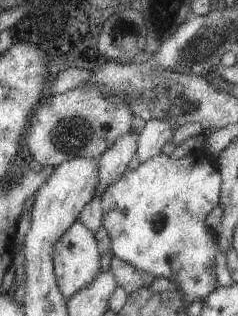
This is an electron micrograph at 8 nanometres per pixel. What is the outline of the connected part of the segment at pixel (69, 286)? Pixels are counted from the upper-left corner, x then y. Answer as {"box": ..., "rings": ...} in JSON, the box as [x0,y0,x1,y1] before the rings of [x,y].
{"box":[52,220,100,300],"rings":[[[77,220],[67,233],[56,241],[52,259],[58,276],[59,288],[66,300],[72,298],[78,291],[88,287],[100,274],[100,251],[96,245],[96,238],[90,233],[91,228]]]}

